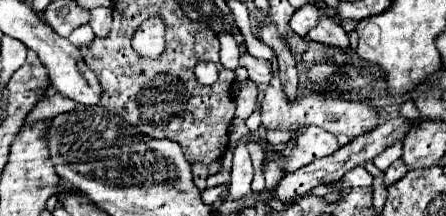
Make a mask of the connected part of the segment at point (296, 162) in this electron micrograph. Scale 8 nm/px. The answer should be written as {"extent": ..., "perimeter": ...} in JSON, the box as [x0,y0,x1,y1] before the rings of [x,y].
{"extent":[285,127,339,171],"perimeter":[[[297,127],[299,131],[295,133],[295,149],[289,155],[289,163],[285,167],[285,171],[297,171],[299,167],[331,155],[333,151],[337,151],[339,143],[335,139],[335,135],[319,129],[319,127]]]}

